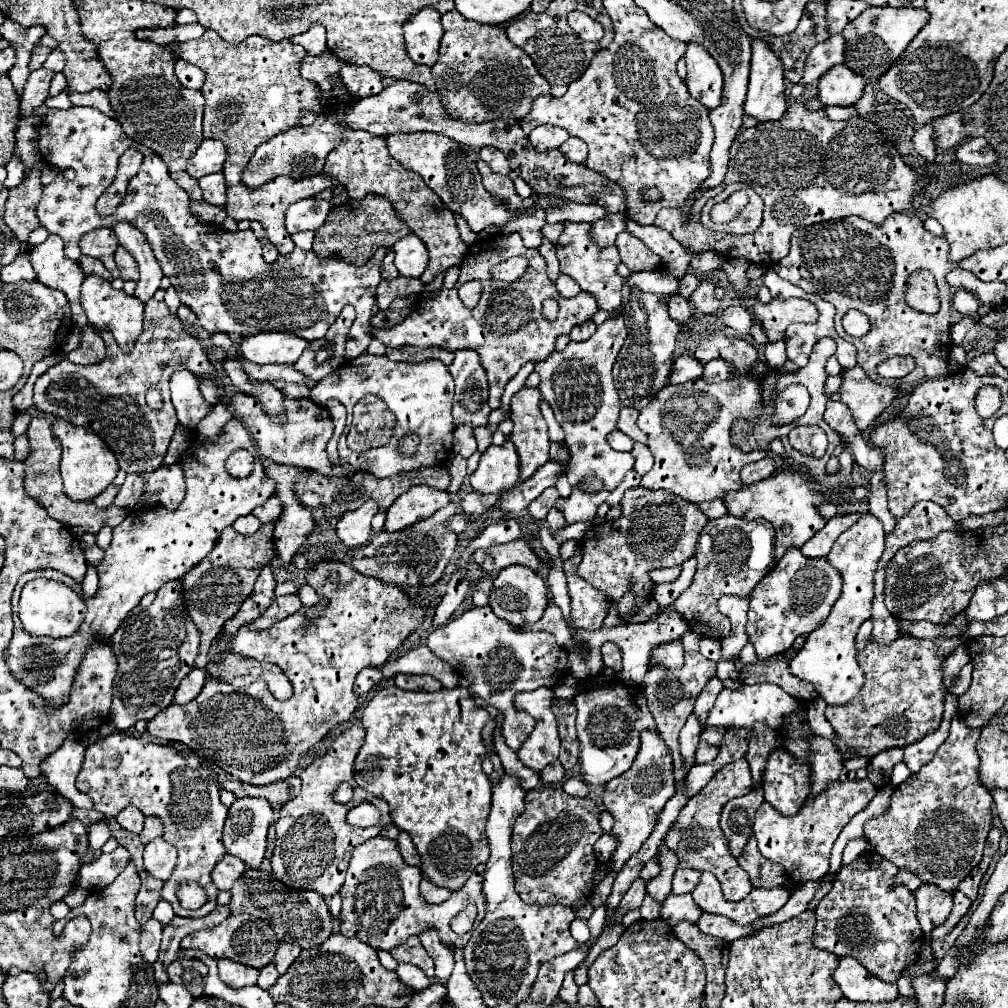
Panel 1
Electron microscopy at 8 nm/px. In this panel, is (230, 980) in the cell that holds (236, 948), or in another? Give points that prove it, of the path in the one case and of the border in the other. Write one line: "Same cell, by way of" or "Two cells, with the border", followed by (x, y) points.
Two cells, with the border (217, 961), (221, 959), (228, 959), (229, 961), (239, 962), (240, 964), (245, 964), (246, 966), (257, 968), (260, 971)

